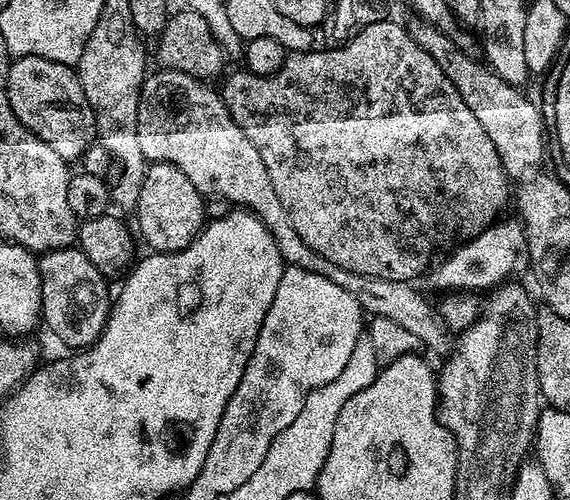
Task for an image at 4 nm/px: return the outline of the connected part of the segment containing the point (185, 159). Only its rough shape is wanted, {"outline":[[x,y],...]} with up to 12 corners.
{"outline":[[144,77],[146,161],[261,218],[284,265],[325,274],[439,358],[451,329],[414,283],[301,242],[257,146],[210,83]]}

